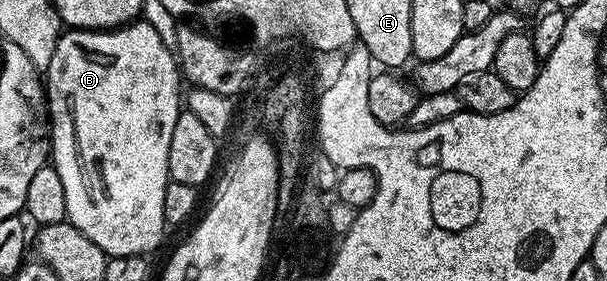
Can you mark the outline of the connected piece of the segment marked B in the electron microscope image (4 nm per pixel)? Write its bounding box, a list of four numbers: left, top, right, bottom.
[43,21,183,257]

